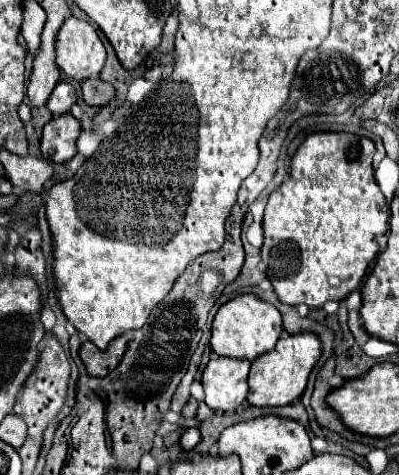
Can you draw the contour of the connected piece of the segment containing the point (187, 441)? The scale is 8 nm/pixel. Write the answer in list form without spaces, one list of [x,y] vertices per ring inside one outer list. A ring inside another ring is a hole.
[[[188,428],[188,430],[184,430],[184,434],[182,434],[182,438],[180,438],[180,446],[184,448],[184,450],[192,450],[198,442],[200,442],[200,430],[198,428]]]

